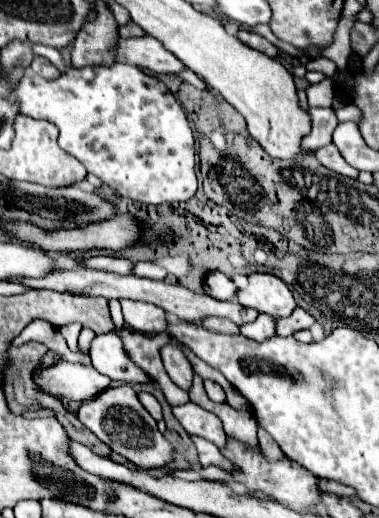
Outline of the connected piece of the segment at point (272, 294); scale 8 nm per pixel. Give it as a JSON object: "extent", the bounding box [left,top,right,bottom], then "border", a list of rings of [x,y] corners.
{"extent":[237,274,295,318],"border":[[[251,274],[249,284],[237,290],[237,302],[245,308],[269,314],[273,318],[285,318],[295,310],[295,298],[291,290],[273,274]]]}

